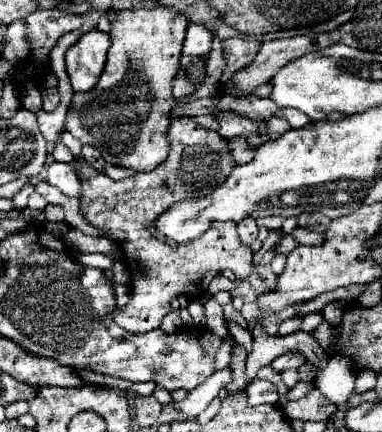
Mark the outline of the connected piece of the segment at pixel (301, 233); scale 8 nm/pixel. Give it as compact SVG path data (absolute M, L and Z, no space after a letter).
M297 226L297 228L291 232L291 236L293 236L299 244L307 244L307 246L311 246L311 244L319 244L319 240L323 240L323 234L319 234L319 232L311 232L311 230L303 230L301 226Z

